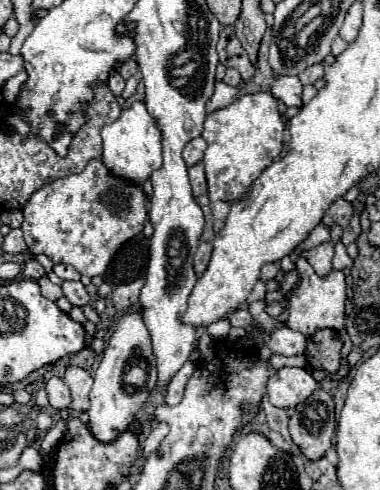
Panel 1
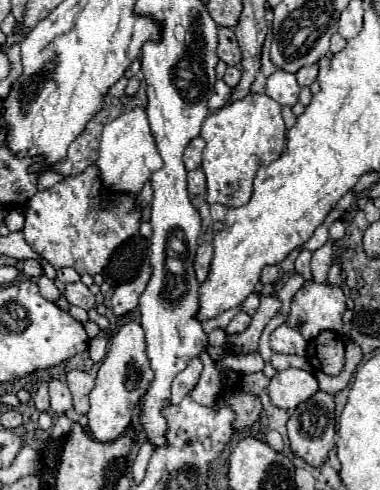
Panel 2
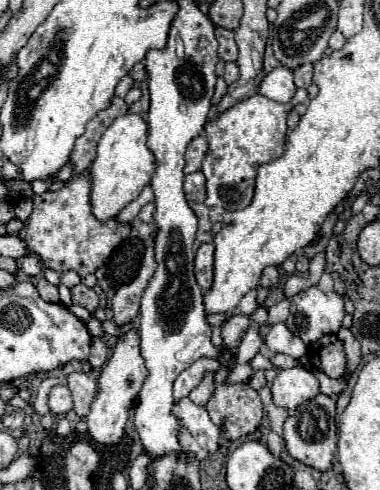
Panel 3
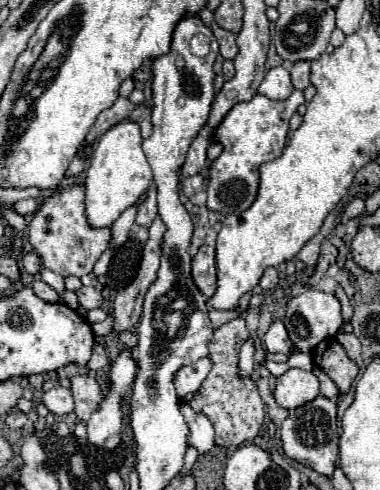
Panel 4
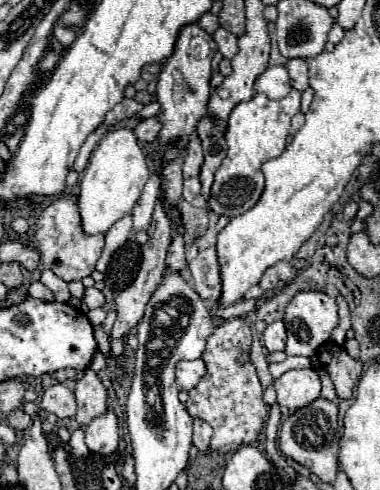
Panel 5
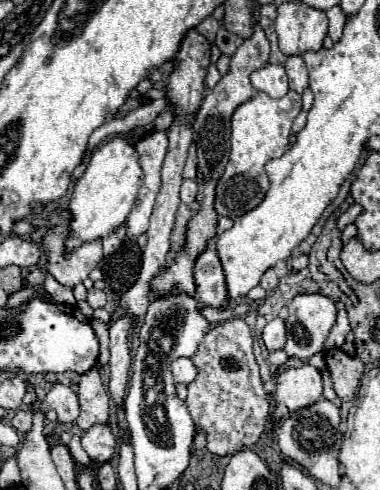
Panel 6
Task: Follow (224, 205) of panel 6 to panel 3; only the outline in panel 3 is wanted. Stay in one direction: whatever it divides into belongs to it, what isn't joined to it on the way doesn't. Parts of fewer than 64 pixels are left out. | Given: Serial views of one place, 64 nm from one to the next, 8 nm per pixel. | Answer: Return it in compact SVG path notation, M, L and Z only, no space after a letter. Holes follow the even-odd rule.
M298 90L290 104L274 102L262 94L254 94L248 100L236 102L232 108L210 118L204 126L208 140L208 154L202 162L206 176L206 206L222 206L226 210L240 210L252 202L256 168L272 162L284 152L286 142L286 116L294 104L310 104L306 90Z

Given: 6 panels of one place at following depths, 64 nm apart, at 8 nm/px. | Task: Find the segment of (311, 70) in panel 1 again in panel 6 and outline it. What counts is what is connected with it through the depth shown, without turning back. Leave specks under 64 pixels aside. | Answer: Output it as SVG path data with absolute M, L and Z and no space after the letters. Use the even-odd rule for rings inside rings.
M290 56L284 66L290 80L290 90L296 90L298 94L302 94L308 88L308 72L306 72L304 60L300 56Z

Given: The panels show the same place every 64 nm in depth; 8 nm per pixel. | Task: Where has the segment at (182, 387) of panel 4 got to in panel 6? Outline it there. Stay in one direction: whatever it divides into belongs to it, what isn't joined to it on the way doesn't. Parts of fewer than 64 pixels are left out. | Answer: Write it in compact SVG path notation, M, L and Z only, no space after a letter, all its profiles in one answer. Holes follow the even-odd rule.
M178 358L172 362L172 372L174 372L174 382L176 384L190 384L196 380L198 370L190 358Z

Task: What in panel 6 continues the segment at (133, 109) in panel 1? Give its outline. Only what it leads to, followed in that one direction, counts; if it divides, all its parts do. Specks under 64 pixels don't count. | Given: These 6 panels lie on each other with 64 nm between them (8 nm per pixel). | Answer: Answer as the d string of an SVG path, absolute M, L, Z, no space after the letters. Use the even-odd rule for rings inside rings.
M120 134L108 138L102 146L98 146L98 150L94 150L84 174L76 180L72 200L68 204L68 210L72 212L72 222L70 222L72 234L66 240L68 250L78 248L82 242L106 238L108 234L114 232L116 226L120 226L128 218L136 202L138 190L144 182L144 172L138 164L138 158L140 156L134 144L130 144Z

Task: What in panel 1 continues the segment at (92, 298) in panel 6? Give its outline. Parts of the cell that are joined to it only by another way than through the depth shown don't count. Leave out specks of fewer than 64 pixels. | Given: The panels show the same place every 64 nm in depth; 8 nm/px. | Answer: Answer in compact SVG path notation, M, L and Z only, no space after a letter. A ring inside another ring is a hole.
M62 282L62 290L64 290L64 296L70 300L72 306L84 306L84 304L90 304L90 296L88 292L84 290L84 284L82 282Z

